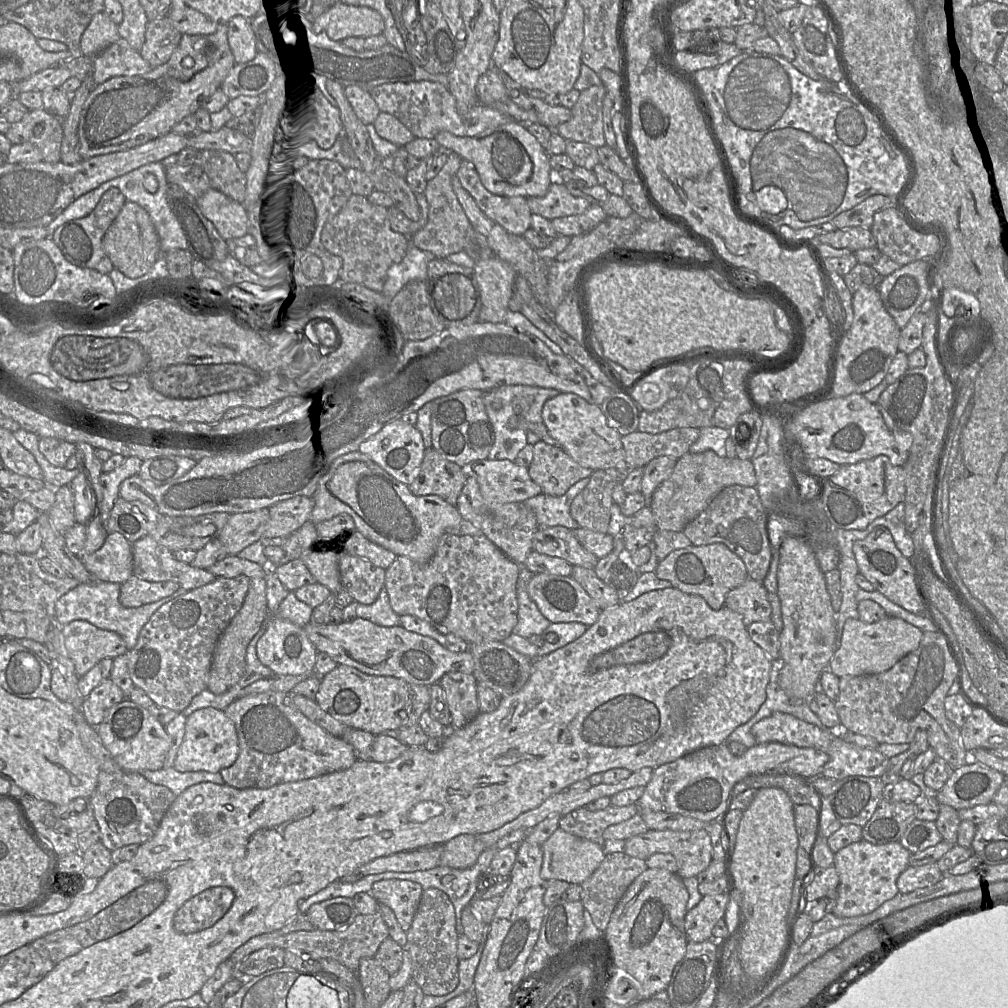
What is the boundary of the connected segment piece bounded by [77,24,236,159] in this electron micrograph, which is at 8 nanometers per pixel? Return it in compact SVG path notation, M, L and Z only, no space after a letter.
M221 24L213 34L182 34L179 45L166 63L141 75L112 77L96 85L83 104L77 127L81 158L89 159L145 144L167 134L184 117L194 114L212 93L221 88L236 64L228 43L227 31L227 24Z

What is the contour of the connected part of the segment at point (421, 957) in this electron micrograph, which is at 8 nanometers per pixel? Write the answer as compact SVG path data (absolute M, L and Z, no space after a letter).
M437 888L424 890L412 926L407 931L405 949L409 951L412 961L412 979L425 995L442 996L451 993L457 988L459 984L457 939L455 908L449 896Z

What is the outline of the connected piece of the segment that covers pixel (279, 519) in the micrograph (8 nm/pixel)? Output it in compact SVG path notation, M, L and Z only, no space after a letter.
M293 496L270 506L264 538L287 538L310 520L313 502L310 496Z

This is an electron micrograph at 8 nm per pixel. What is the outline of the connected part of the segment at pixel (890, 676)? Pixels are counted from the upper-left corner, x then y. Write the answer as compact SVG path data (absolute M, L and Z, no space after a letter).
M936 630L924 632L919 647L899 660L891 669L878 674L840 677L840 693L835 707L841 724L854 734L869 736L879 743L887 744L910 744L919 730L925 730L929 745L935 750L938 758L957 769L970 761L970 753L963 745L961 728L945 713L945 699L953 685L956 671L956 660L944 637Z

